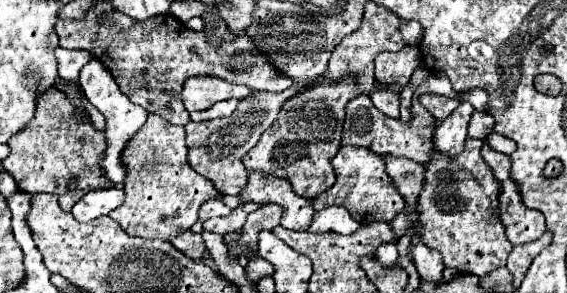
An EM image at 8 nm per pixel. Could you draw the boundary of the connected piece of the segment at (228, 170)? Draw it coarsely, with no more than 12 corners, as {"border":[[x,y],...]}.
{"border":[[309,86],[253,92],[229,118],[187,124],[189,164],[219,194],[247,184],[241,158],[283,102]]}

